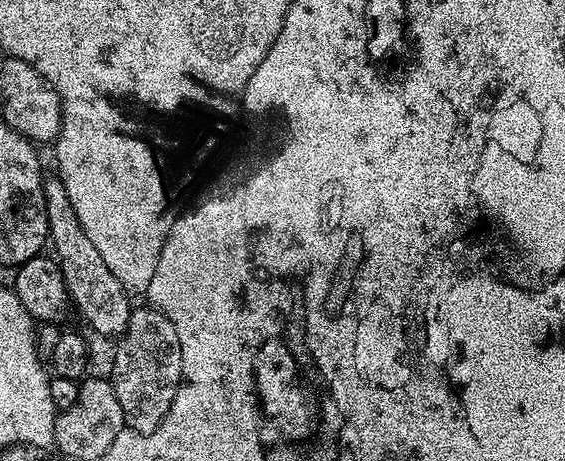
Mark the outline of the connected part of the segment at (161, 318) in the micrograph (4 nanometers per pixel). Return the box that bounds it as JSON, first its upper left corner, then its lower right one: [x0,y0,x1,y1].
[109,307,183,433]

